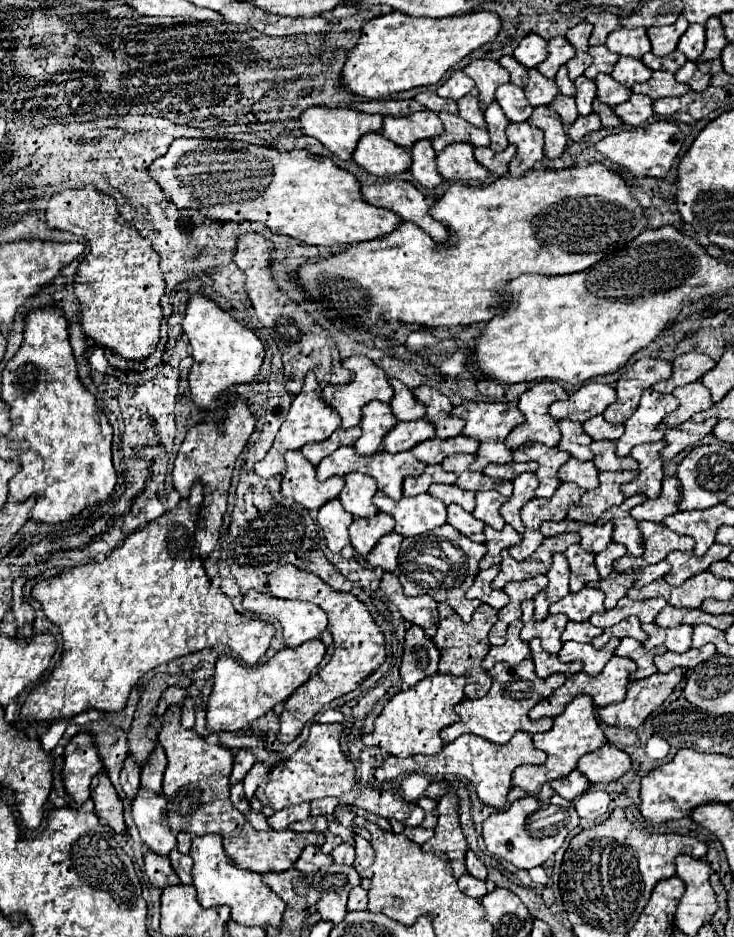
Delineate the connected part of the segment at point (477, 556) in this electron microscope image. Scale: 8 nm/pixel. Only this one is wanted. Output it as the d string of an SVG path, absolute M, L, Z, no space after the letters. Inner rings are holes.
M443 524L441 528L423 532L421 536L405 538L401 544L399 568L397 568L397 576L403 584L405 594L409 594L409 596L427 594L435 602L447 602L463 618L463 622L469 622L471 614L475 612L477 606L481 606L481 602L479 600L467 600L465 592L473 584L473 580L479 572L479 566L483 570L483 568L489 568L493 564L499 564L501 562L501 558L499 558L501 550L511 548L523 540L523 536L519 532L515 532L515 528L509 524L505 524L503 530L493 530L487 526L485 536L487 536L485 544L477 544L477 542L471 542L461 532L457 532L451 524Z

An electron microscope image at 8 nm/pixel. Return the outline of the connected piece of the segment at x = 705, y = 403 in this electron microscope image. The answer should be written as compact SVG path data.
M691 382L687 386L675 388L673 396L681 402L681 406L665 420L667 426L679 426L679 424L691 420L691 416L695 412L703 412L703 410L713 406L711 394L709 394L709 390L701 382Z

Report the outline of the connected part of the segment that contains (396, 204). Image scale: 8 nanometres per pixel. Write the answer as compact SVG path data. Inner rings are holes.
M387 180L383 184L363 184L363 200L387 208L403 220L423 228L437 244L449 240L449 230L429 216L429 202L419 188L407 180Z

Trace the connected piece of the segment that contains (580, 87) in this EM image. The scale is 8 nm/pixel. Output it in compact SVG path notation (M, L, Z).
M579 76L577 80L575 80L575 86L577 86L577 96L575 96L575 100L577 100L577 110L579 110L579 114L581 116L587 116L587 114L591 114L593 112L593 100L595 100L595 82L593 80L589 80L589 78L585 78L585 76Z

